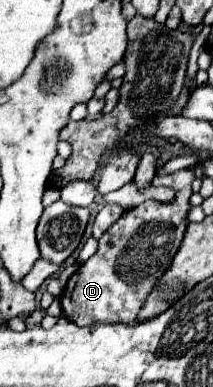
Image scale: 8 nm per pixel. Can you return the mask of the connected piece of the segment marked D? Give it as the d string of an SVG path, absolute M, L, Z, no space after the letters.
M181 169L169 175L157 175L153 183L175 189L177 199L173 203L145 201L133 209L127 209L115 223L115 227L111 227L111 231L107 231L107 235L99 239L97 253L71 275L71 283L67 281L67 287L61 297L63 313L73 323L91 325L97 321L99 323L135 321L151 287L171 265L171 259L183 241L187 227L185 215L191 209L189 195L193 179L195 179L193 169Z

